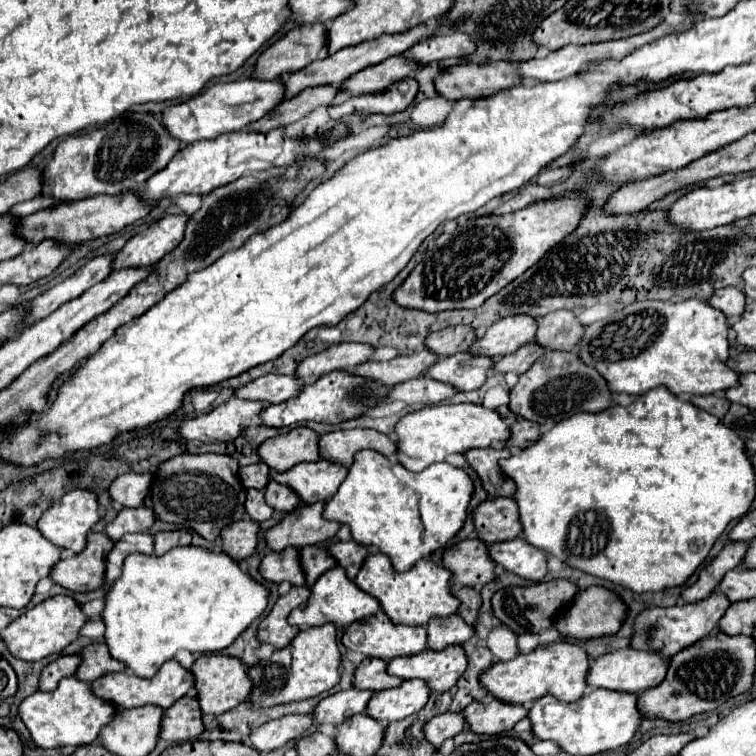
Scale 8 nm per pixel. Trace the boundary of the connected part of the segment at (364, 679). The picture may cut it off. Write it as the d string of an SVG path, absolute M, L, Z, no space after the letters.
M366 657L354 675L354 687L358 689L372 689L372 691L382 691L390 689L404 683L402 677L390 675L386 671L386 661L380 661L376 657Z

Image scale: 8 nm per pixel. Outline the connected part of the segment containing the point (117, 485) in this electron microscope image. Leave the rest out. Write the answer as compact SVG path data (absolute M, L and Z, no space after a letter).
M126 473L112 481L110 495L124 507L140 507L148 497L148 489L154 481L154 473Z

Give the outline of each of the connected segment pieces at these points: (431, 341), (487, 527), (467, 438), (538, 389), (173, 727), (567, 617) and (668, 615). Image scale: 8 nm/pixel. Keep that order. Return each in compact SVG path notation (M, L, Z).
M454 325L430 333L426 345L440 357L448 357L460 351L468 351L472 341L476 341L476 331L470 325Z
M492 497L474 511L476 533L482 541L498 543L520 537L520 513L512 497Z
M478 403L458 405L434 405L420 411L408 413L396 425L398 433L398 461L410 471L424 471L428 465L444 461L448 455L466 453L474 447L490 447L492 443L502 445L508 441L510 427L504 423L496 409Z
M548 351L540 361L536 361L526 373L520 375L518 383L510 391L508 407L524 419L552 427L578 411L596 413L610 405L614 405L614 401L608 389L608 381L604 381L604 377L596 373L596 369L584 365L580 357L576 357L576 353L572 351L570 353Z
M184 695L170 709L166 709L162 721L162 733L160 733L162 739L180 743L180 741L196 739L202 733L204 733L202 709L200 703L196 701L196 695Z
M588 587L574 597L570 607L566 607L558 615L554 625L564 635L570 635L576 639L592 639L592 637L604 637L604 635L618 633L626 619L626 613L628 613L626 603L614 591L610 591L606 587Z
M712 593L710 597L698 601L698 603L682 603L674 607L652 607L642 611L634 619L634 635L632 635L632 647L644 649L644 651L658 651L664 657L672 657L678 651L690 647L698 639L710 635L716 627L726 609L730 607L728 597L724 593Z

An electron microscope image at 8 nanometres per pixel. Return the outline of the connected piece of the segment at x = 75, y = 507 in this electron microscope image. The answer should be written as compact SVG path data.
M74 489L68 491L60 501L56 501L38 521L38 529L44 537L48 537L54 545L62 547L62 549L70 549L74 553L80 553L84 549L84 545L88 543L86 537L88 533L94 529L94 525L100 521L100 513L98 513L98 497L92 491L86 489Z

